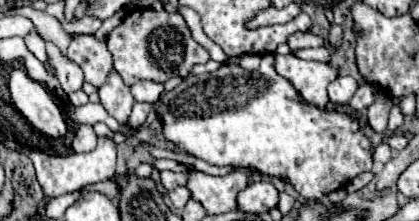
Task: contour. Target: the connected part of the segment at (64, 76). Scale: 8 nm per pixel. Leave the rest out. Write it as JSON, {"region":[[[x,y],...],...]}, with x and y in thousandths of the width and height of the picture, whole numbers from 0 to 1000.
{"region":[[[110,195],[110,231],[115,231],[115,258],[129,294],[129,321],[134,321],[134,357],[143,367],[143,394],[153,421],[177,421],[186,403],[196,403],[196,376],[200,376],[200,339],[196,339],[196,312],[186,303],[186,285],[167,276],[129,195]]]}

